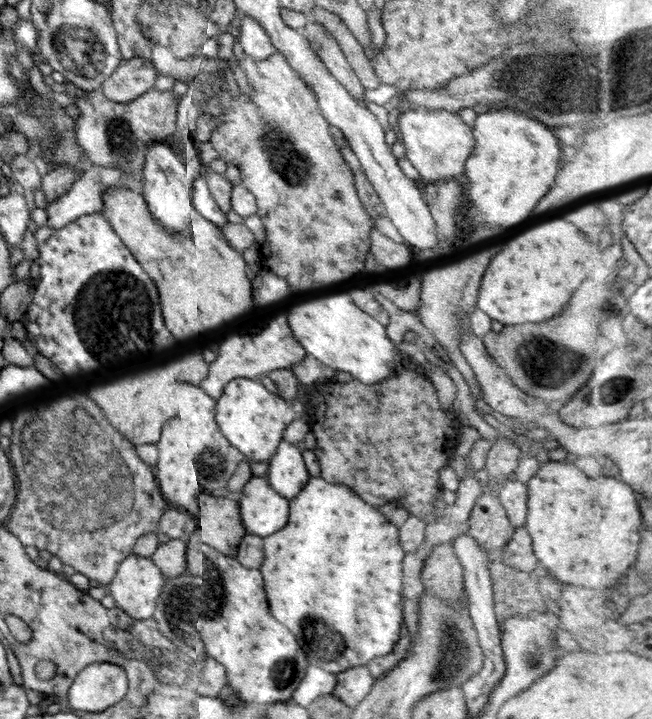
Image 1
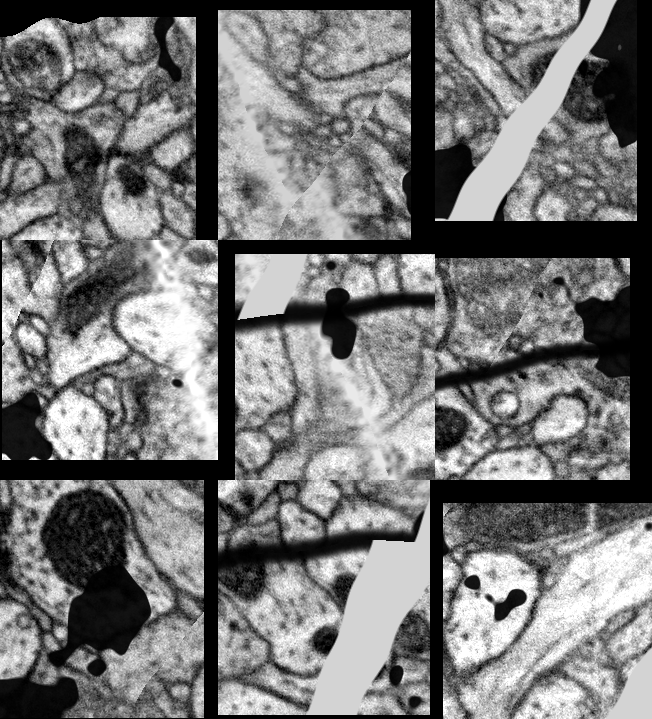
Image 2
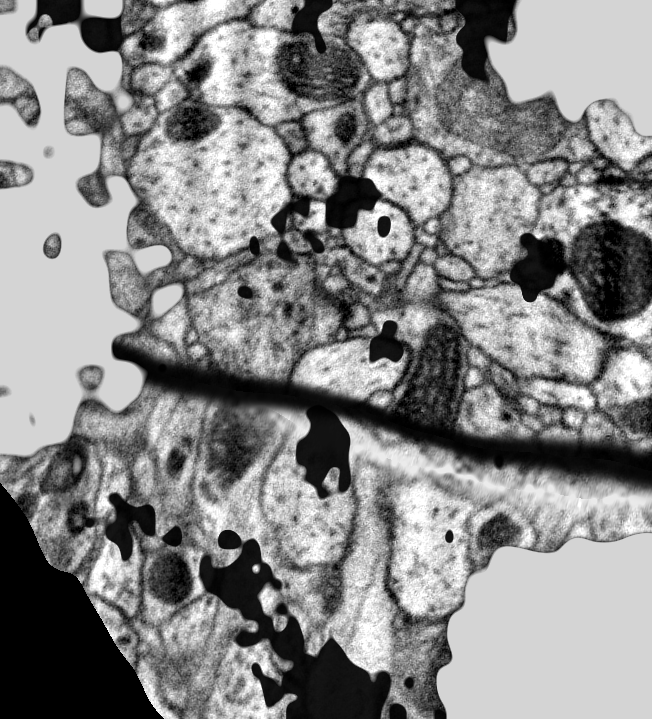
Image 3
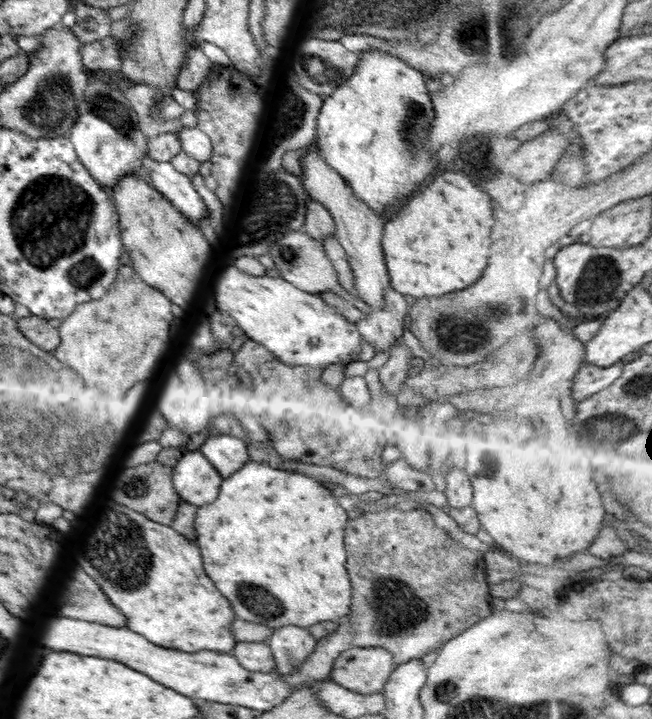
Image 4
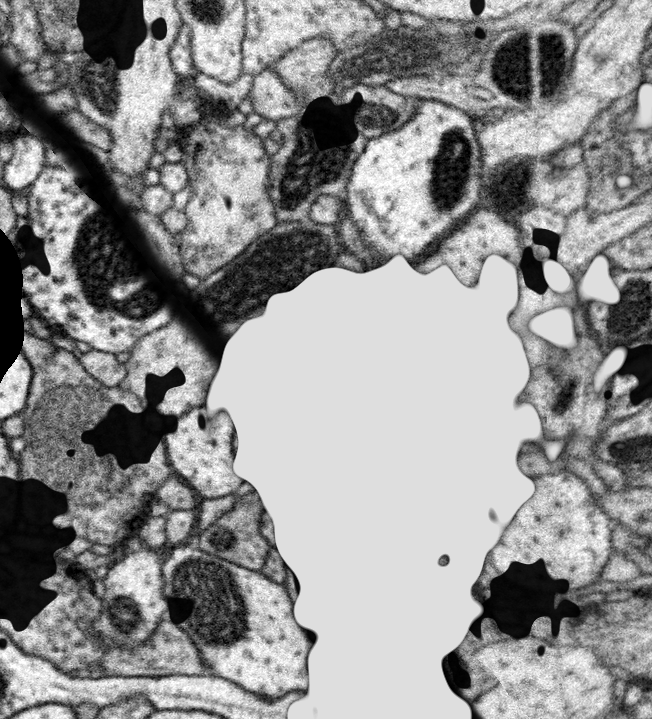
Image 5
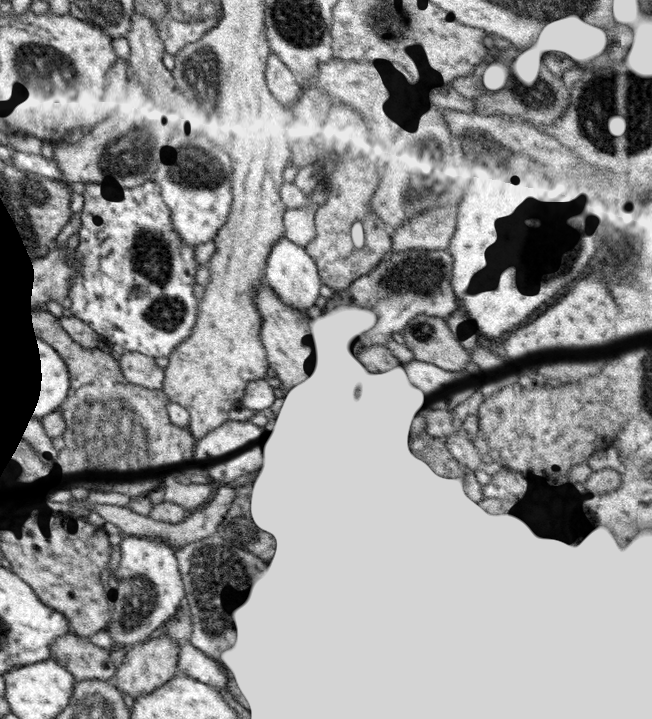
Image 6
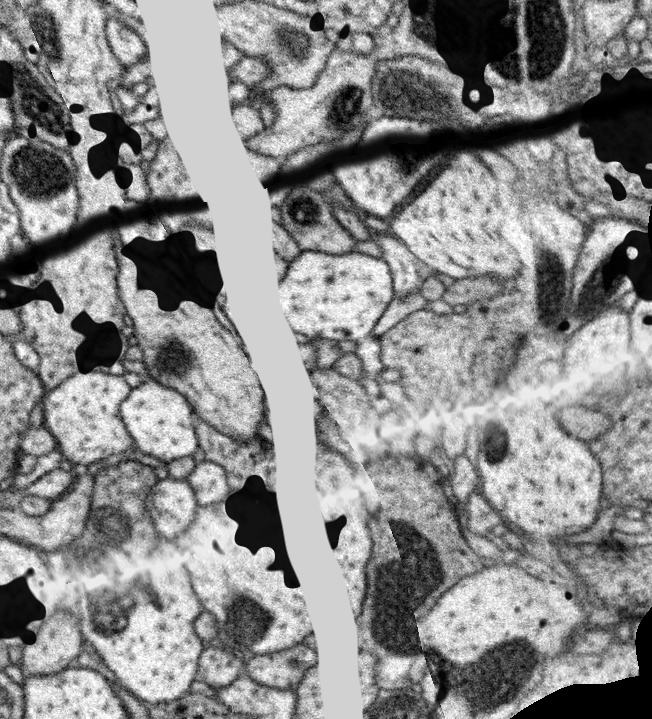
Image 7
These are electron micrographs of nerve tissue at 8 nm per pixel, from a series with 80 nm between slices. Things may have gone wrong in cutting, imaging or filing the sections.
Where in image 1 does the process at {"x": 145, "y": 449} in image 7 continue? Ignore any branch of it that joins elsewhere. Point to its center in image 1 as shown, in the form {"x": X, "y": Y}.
{"x": 250, "y": 419}

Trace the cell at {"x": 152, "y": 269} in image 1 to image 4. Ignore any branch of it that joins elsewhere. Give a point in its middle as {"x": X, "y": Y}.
{"x": 167, "y": 252}

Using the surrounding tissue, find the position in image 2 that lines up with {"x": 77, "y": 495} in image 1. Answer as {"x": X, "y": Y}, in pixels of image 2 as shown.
{"x": 514, "y": 308}

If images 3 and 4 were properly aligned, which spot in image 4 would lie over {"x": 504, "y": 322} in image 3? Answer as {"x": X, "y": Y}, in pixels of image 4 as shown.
{"x": 174, "y": 260}

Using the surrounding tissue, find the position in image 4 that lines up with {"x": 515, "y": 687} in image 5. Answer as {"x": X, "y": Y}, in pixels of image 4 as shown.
{"x": 507, "y": 660}

